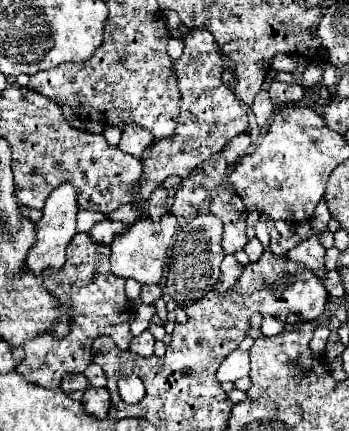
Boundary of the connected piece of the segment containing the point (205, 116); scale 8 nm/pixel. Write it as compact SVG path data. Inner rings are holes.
M191 27L187 29L183 43L185 49L181 59L173 61L173 71L181 95L175 133L171 137L155 139L151 145L151 157L143 161L143 201L149 201L151 193L163 185L167 177L189 177L195 167L199 167L211 155L221 153L229 139L247 131L247 113L241 109L233 91L221 83L223 61L215 37L207 29Z

